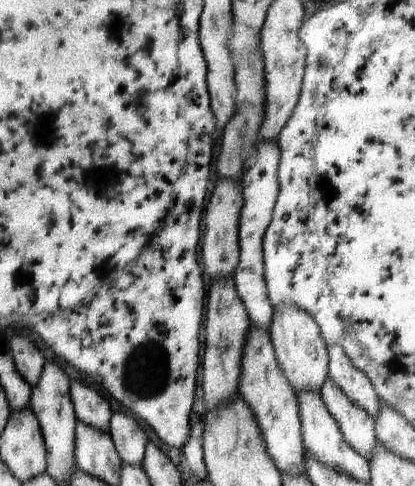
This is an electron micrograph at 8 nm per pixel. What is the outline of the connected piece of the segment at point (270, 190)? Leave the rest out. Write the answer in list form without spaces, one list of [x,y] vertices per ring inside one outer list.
[[[258,140],[257,159],[249,168],[243,171],[242,185],[244,204],[240,211],[239,245],[240,258],[233,273],[235,287],[252,324],[267,329],[272,324],[276,306],[272,306],[267,295],[267,286],[264,278],[263,238],[268,225],[272,220],[272,211],[279,193],[277,170],[280,164],[281,152],[276,140]]]

